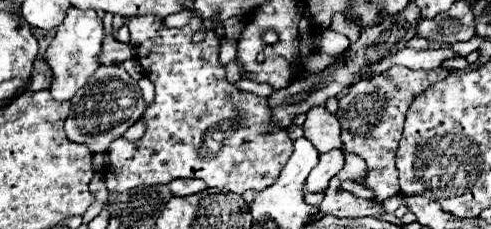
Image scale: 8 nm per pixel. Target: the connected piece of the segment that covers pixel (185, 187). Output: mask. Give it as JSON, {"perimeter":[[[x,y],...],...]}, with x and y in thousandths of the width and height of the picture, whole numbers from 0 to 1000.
{"perimeter":[[[356,786],[356,795],[344,795],[344,821],[356,856],[385,856],[385,847],[401,847],[426,812],[413,786]]]}

